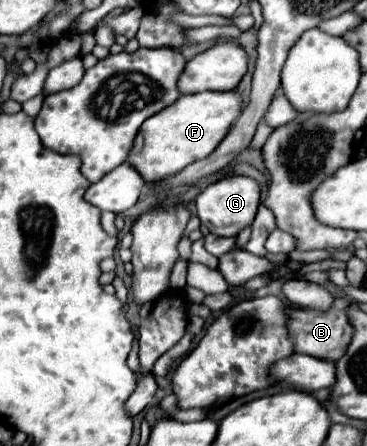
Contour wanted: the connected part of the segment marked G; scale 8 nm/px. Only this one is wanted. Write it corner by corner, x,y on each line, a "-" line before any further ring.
228,176
222,178
214,184
210,184
198,198
196,198
196,208
198,208
198,218
202,224
218,236
238,236
238,232
246,226
252,224
256,210
260,204
260,184
254,178
248,176

